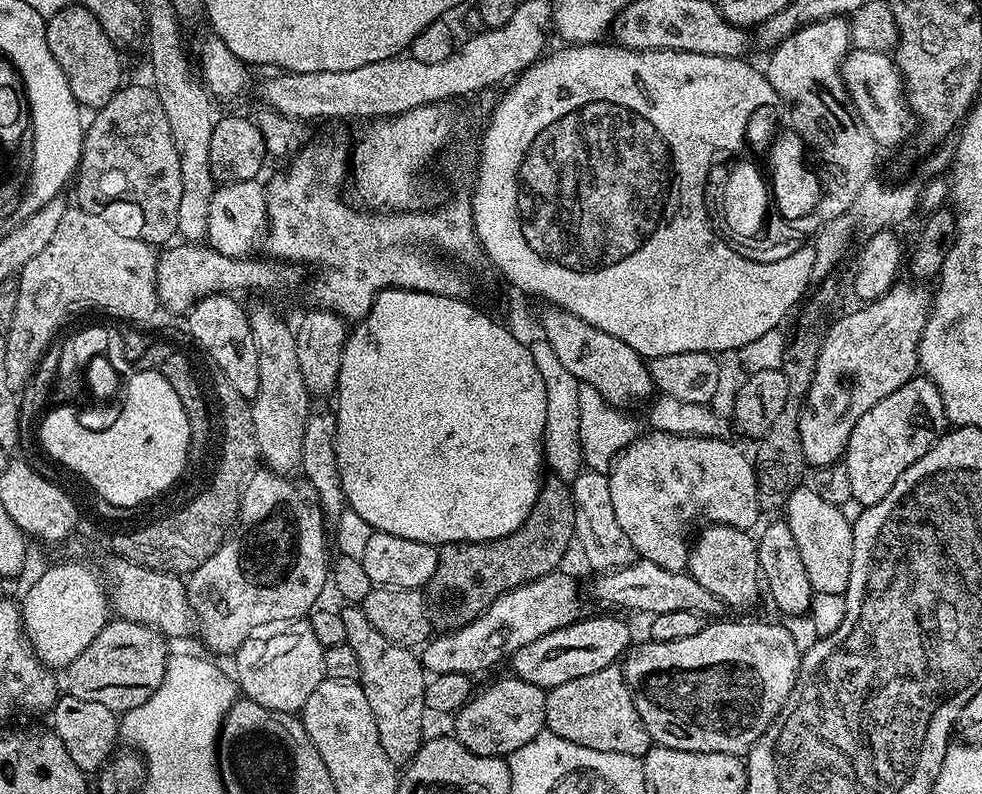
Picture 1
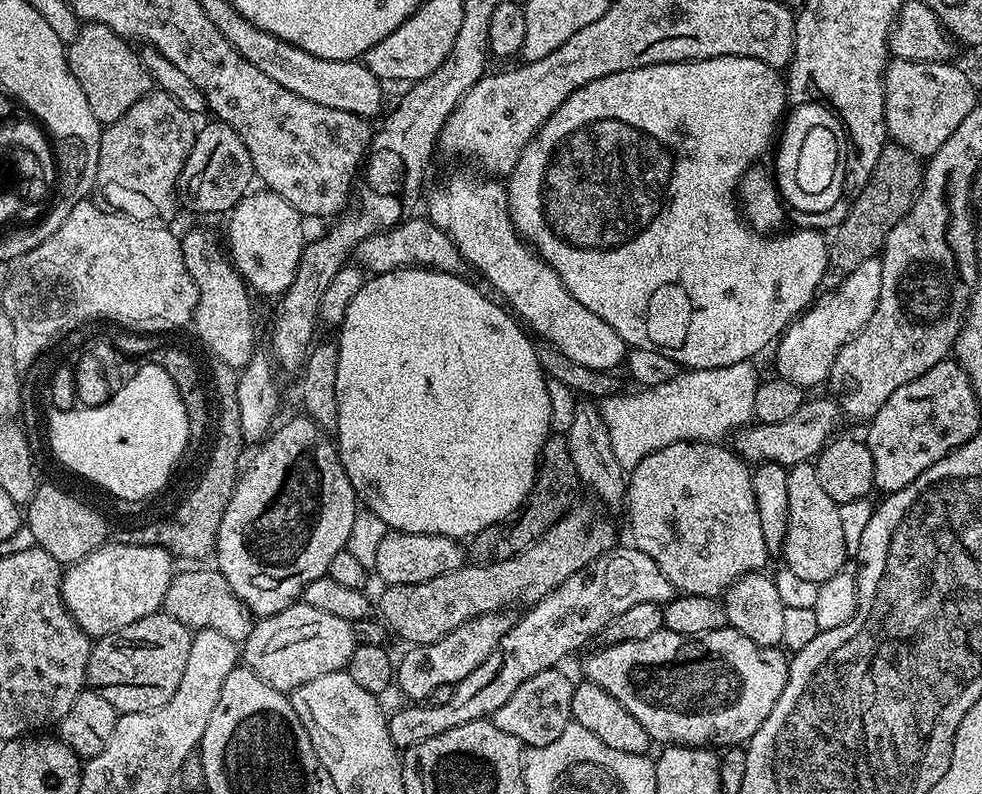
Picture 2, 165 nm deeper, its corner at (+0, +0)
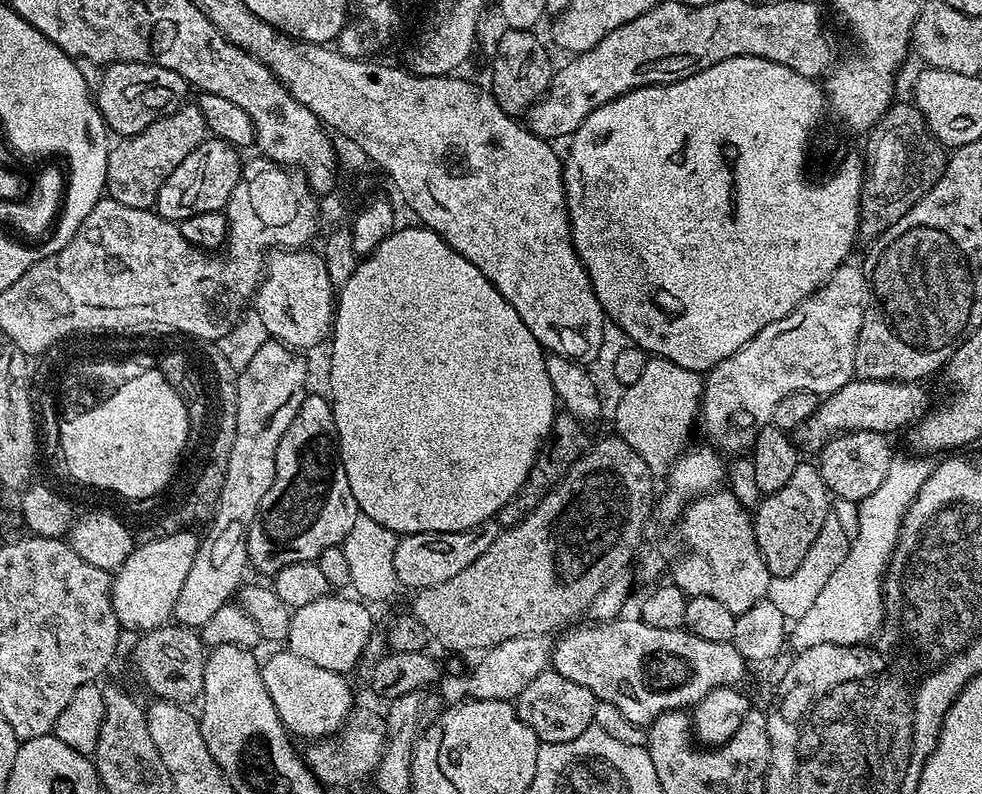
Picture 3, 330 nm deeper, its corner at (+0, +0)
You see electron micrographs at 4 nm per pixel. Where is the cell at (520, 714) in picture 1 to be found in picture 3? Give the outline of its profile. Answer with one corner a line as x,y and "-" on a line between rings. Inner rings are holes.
545,670
522,690
515,698
516,713
530,730
539,738
541,744
557,744
570,742
578,738
594,724
594,710
598,703
596,696
586,686
578,686
578,682
570,682
570,678
562,678
554,670

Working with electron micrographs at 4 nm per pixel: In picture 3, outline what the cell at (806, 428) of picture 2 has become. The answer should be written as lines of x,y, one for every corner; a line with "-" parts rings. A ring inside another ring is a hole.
853,378
829,396
821,399
820,405
798,426
794,439
801,449
809,448
812,454
819,453
835,436
844,432
883,432
893,434
899,428
907,429
924,415
929,407
928,392
920,382
907,380
862,380

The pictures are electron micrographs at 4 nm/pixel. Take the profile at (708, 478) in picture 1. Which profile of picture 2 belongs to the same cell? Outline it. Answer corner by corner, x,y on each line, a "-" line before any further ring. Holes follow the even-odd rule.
687,440
686,442
674,442
674,446
666,446
662,450
654,450
638,466
630,470
626,480
626,509
628,508
628,520
632,523
631,543
642,554
654,558
658,562
658,570
666,574
666,578
673,586
673,589
680,594
702,594
703,596
723,597
728,587
745,572
759,572
765,566
764,563
770,559
770,553
766,546
766,538
762,538
762,525
758,518
758,502
754,498
754,486
752,485
753,469
745,461
736,455
731,447
723,448
725,445
720,442
697,442

